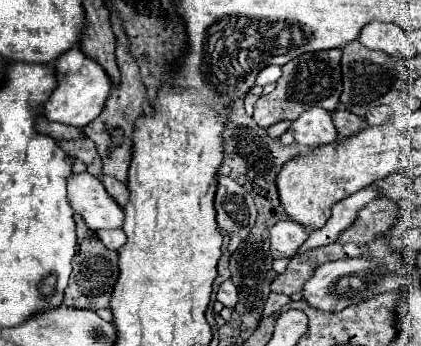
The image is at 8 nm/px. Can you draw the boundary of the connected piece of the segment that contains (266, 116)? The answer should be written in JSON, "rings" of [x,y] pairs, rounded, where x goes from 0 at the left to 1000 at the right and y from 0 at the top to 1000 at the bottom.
{"rings":[[[810,142],[800,147],[758,147],[743,159],[710,159],[682,188],[672,188],[672,217],[658,234],[658,251],[639,275],[620,275],[606,298],[601,344],[620,367],[644,367],[672,344],[701,350],[720,321],[739,309],[762,309],[796,321],[805,309],[810,275],[810,199],[805,199]]]}

